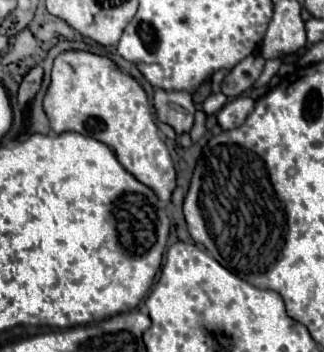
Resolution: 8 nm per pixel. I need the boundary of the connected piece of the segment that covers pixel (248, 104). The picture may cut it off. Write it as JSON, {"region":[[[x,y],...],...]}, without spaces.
{"region":[[[237,97],[237,99],[229,101],[229,103],[217,113],[219,125],[221,125],[225,131],[243,125],[243,121],[247,119],[247,115],[251,113],[253,107],[255,107],[255,101],[253,101],[251,97]]]}

